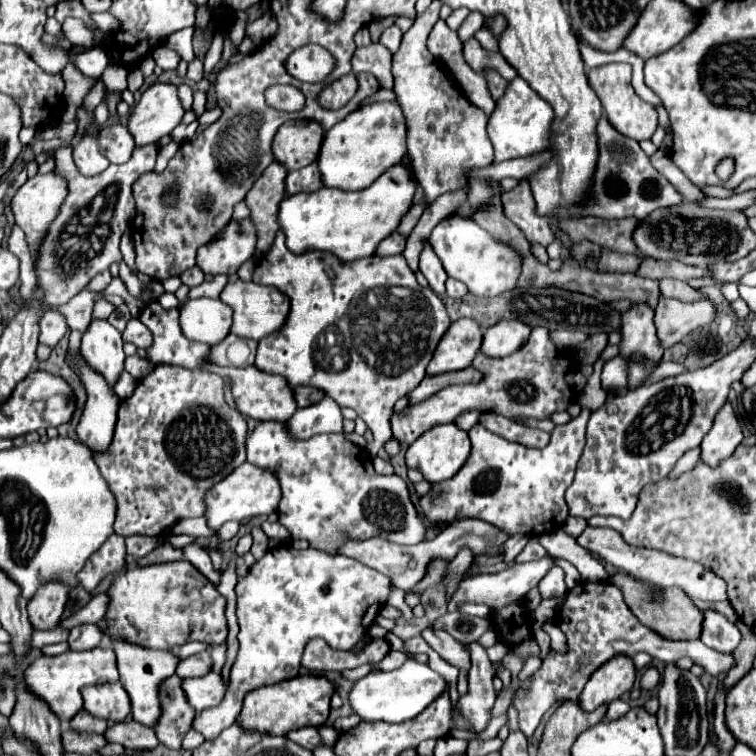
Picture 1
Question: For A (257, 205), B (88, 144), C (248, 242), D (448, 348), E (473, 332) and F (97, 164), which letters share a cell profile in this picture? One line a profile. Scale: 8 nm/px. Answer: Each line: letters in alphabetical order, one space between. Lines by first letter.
A
B F
C
D E

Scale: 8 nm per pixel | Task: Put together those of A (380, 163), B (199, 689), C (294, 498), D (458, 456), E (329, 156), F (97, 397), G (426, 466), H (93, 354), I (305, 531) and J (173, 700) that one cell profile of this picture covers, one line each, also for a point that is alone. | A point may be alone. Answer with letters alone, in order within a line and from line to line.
A E
B
C I
D G
F
H
J

